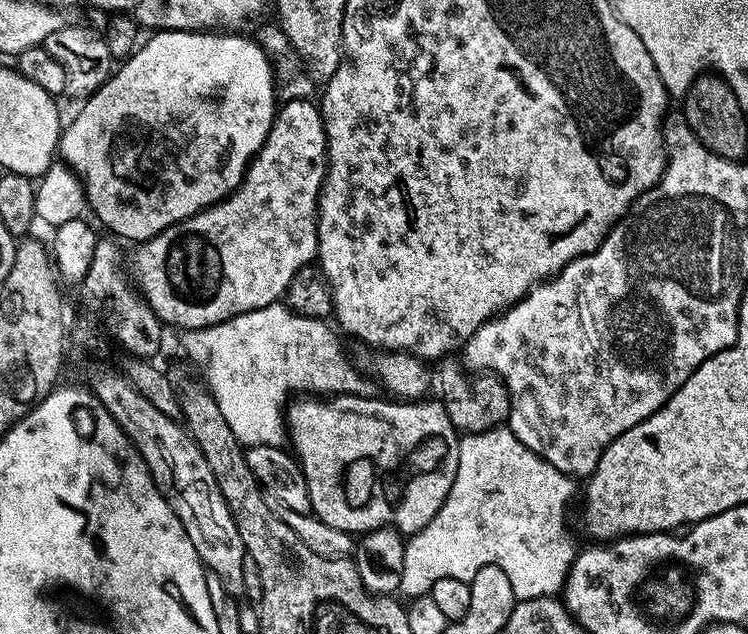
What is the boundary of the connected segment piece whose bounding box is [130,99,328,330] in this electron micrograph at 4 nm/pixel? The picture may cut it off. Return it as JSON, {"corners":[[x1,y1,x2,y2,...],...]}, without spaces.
{"corners":[[311,99,289,100,279,105,276,116,272,120,272,129,263,146,256,151,256,156,249,163,244,180,225,200,220,200,211,208,204,208,198,214,162,230,154,238,137,243,136,253,130,256,130,276,145,302,152,307,161,325,173,324,179,330,195,330,208,328,212,324,220,324,232,316,249,312,255,308,265,308,277,303,287,293,290,282,298,270,309,267,316,260,318,246,318,230,316,229,316,207,320,205,320,188,324,184,324,175,328,172,328,139,324,129,324,118,320,109]]}

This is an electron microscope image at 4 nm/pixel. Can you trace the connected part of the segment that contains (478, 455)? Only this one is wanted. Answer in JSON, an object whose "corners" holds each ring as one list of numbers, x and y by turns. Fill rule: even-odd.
{"corners":[[507,426,491,428,485,432,469,432,460,436,460,449,458,450,458,474,454,478,454,486,450,486,450,494,446,494,446,502,430,518,430,522,422,531,414,533,413,536,407,537,404,545,404,557,402,558,402,582,399,586,401,593,405,592,408,598,427,596,432,591,434,582,438,578,462,578,466,581,473,581,481,575,483,568,488,568,493,564,502,575,508,579,508,584,512,587,512,592,516,595,517,601,533,600,539,596,556,596,564,587,564,580,568,577,568,572,572,568,572,561,576,559,578,551,577,545,572,545,572,536,568,533,568,503,572,500,572,495,577,495,578,484,573,477,567,476,560,472,550,462,546,462,534,450,530,450,516,435,512,429]]}

